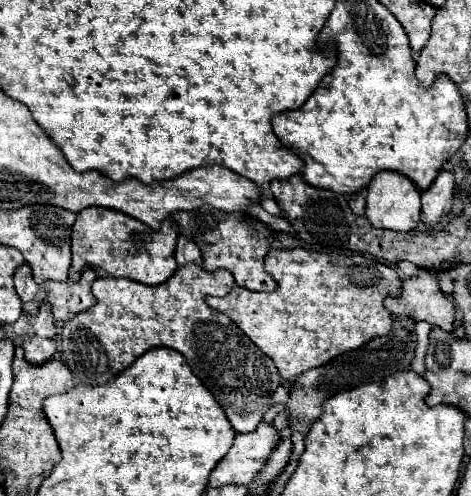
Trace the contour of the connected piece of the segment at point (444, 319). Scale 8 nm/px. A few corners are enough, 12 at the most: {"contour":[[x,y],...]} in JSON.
{"contour":[[429,270],[405,278],[387,296],[395,316],[453,330],[455,306]]}

